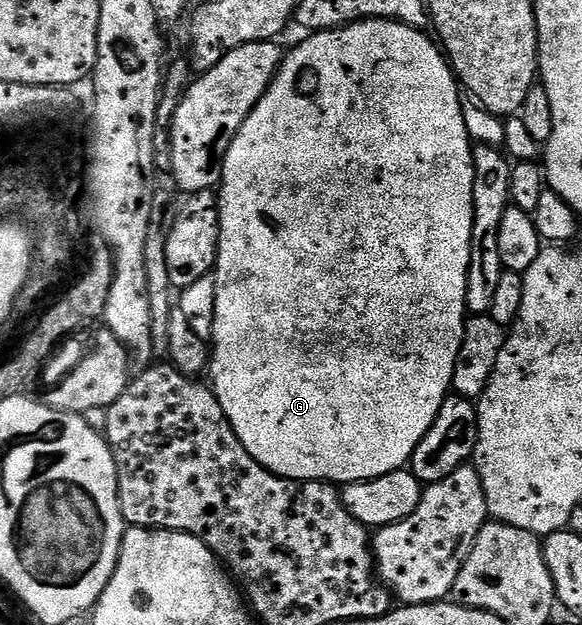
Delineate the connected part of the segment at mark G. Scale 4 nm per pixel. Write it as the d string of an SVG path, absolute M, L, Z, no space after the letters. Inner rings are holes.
M362 19L362 20L361 20L361 21L357 21L357 22L356 22L356 23L347 23L347 24L346 24L346 25L344 25L344 27L334 27L334 28L333 28L333 29L332 29L332 30L331 30L331 31L316 31L316 32L314 32L314 33L311 33L311 34L308 34L308 35L307 35L307 36L306 36L306 38L307 38L307 40L305 40L305 41L304 41L304 43L299 43L299 44L297 44L297 45L296 45L296 47L295 47L295 48L293 48L293 49L292 49L292 51L290 51L290 50L288 50L288 51L287 51L287 52L286 52L286 54L284 54L284 57L283 57L283 63L282 63L282 65L280 65L280 67L279 67L279 71L278 71L278 73L276 73L276 74L275 74L275 79L274 79L274 81L273 81L273 82L271 82L271 84L270 84L270 85L269 85L269 89L268 89L268 90L267 90L267 92L265 92L265 94L263 94L263 96L262 96L262 97L261 97L261 101L257 101L257 105L256 105L256 106L255 106L255 108L253 108L253 110L251 110L251 112L250 112L250 113L249 113L249 117L248 117L248 118L247 118L247 119L246 119L246 120L245 120L245 122L244 122L244 123L243 123L243 124L242 124L242 125L241 125L241 129L240 129L240 130L239 130L239 131L238 131L238 133L237 133L237 134L235 134L235 139L234 139L234 140L233 140L233 141L232 141L232 142L231 142L231 148L230 148L230 149L229 149L229 153L228 153L228 154L227 154L227 156L226 156L226 157L225 157L225 161L224 161L224 162L223 162L223 177L222 177L222 180L221 180L221 186L220 186L220 187L219 187L219 188L218 188L218 191L217 191L217 194L218 194L218 197L219 197L219 212L220 212L220 213L221 213L221 233L220 233L220 234L219 234L219 256L218 256L218 257L217 257L217 261L216 261L216 262L215 262L215 269L214 269L214 272L213 272L213 273L214 273L214 274L215 274L215 276L216 276L216 277L217 277L217 305L216 305L216 306L215 306L215 324L214 324L214 325L213 325L213 329L212 329L212 330L211 330L211 337L210 337L210 342L211 342L211 343L212 343L212 344L213 344L213 346L212 346L212 347L211 347L211 348L210 348L210 351L209 351L209 376L210 376L210 375L211 375L211 379L212 379L212 380L211 380L211 379L210 379L210 382L211 382L211 383L212 383L212 384L213 384L213 390L214 390L214 393L215 393L215 396L216 396L216 397L217 397L217 398L219 398L219 404L220 404L220 405L221 405L221 409L222 409L222 410L223 410L223 412L224 412L224 413L225 413L225 417L226 417L226 418L227 418L227 420L229 420L229 422L230 422L230 423L231 423L231 427L232 427L232 428L233 428L233 430L235 430L235 432L236 432L236 433L237 433L237 437L238 437L238 438L239 438L239 440L240 440L240 441L241 441L241 445L245 445L245 449L246 449L246 450L247 450L247 452L249 452L249 454L250 454L250 455L252 455L252 456L253 456L253 458L254 458L254 459L255 459L255 460L256 460L256 461L258 461L258 462L259 462L259 463L260 463L260 464L261 464L261 466L262 466L262 467L268 467L268 468L269 468L269 469L270 469L270 471L272 471L272 473L274 473L274 475L283 475L283 476L284 476L284 477L285 477L285 478L286 478L286 479L301 479L301 480L304 480L304 481L326 481L326 482L329 482L329 483L334 483L334 484L336 484L336 485L346 485L346 484L348 484L348 483L362 483L362 482L363 482L363 480L365 480L365 479L376 479L376 478L377 478L377 477L381 477L381 476L382 476L382 475L384 475L384 474L385 474L385 473L393 473L393 472L394 472L394 471L401 471L401 470L404 470L404 468L406 468L406 467L407 467L407 466L408 466L408 464L410 464L410 462L411 462L411 454L413 454L413 452L414 452L414 451L415 451L415 450L416 450L416 449L417 449L417 445L421 445L421 437L425 437L425 433L429 433L429 429L430 429L430 428L431 428L431 426L432 426L432 425L433 425L433 421L437 421L437 413L441 413L441 405L442 405L442 404L443 404L443 402L444 402L444 401L446 401L446 399L447 399L447 397L448 397L448 395L450 395L450 394L452 394L452 391L453 391L453 388L452 388L452 385L451 385L451 382L452 382L452 381L453 381L453 373L454 373L454 372L455 372L455 366L456 366L456 365L457 365L457 357L458 357L458 356L459 356L459 354L460 354L460 353L461 353L461 341L462 341L462 340L463 340L463 338L464 338L464 337L465 337L465 325L466 325L466 324L467 324L467 320L468 320L468 318L469 318L469 312L468 312L468 310L467 310L467 282L468 282L468 281L469 281L469 261L470 261L470 260L471 260L471 246L472 246L472 245L473 245L473 217L474 217L474 216L475 216L475 210L474 210L474 209L473 209L473 173L474 173L474 172L475 172L475 166L474 166L474 165L473 165L473 144L472 144L472 141L471 141L471 138L470 138L470 137L469 137L469 133L468 133L468 132L467 132L467 130L466 130L466 129L465 129L465 117L464 117L464 116L463 116L463 114L462 114L462 113L461 113L461 101L460 101L460 100L459 100L459 93L460 93L460 90L461 90L461 84L460 84L460 82L459 82L459 80L458 80L458 78L457 78L457 76L456 76L456 74L455 74L455 72L454 72L454 71L452 71L452 70L451 70L451 64L450 64L450 62L449 62L449 60L448 60L448 58L447 58L447 56L446 56L446 54L444 54L444 52L443 52L443 51L442 51L442 50L441 50L441 47L440 47L440 44L439 44L439 43L438 43L438 42L436 42L436 40L435 40L435 39L434 39L434 38L432 38L432 36L431 36L431 35L430 35L430 34L428 34L428 35L429 35L429 36L427 36L427 35L426 35L426 34L427 34L427 33L428 33L428 32L427 32L427 31L426 31L426 30L423 30L423 29L420 29L420 28L418 28L418 27L410 27L410 26L409 26L409 25L405 25L405 24L404 24L404 23L401 23L401 22L399 22L399 20L397 20L397 19Z

